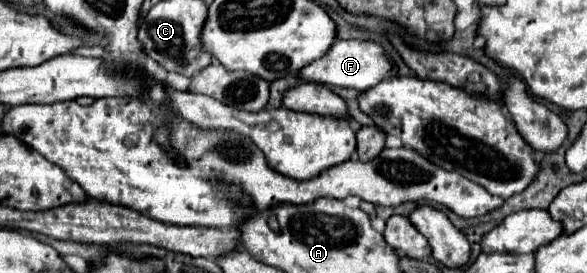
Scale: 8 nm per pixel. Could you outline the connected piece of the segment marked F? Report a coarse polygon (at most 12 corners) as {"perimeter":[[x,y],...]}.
{"perimeter":[[336,40],[298,70],[306,82],[376,86],[398,68],[378,44]]}

